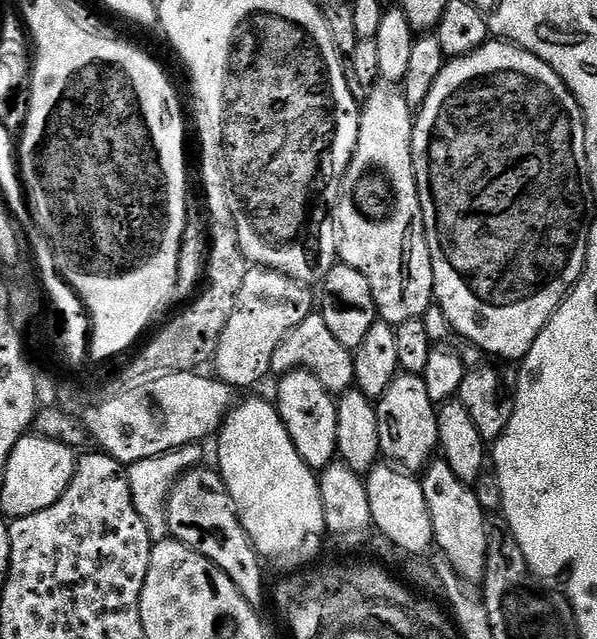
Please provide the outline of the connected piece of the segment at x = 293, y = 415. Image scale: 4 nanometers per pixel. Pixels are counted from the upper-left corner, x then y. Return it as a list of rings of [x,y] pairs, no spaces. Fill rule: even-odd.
[[[303,370],[285,372],[277,380],[280,381],[276,384],[274,407],[294,442],[294,450],[298,450],[302,462],[306,462],[308,468],[327,468],[337,459],[338,418],[333,393],[324,388],[322,382],[318,382],[312,374]]]

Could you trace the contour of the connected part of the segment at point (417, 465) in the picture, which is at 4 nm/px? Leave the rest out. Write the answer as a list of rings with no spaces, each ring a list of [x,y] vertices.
[[[396,375],[375,401],[375,406],[380,456],[409,474],[419,473],[437,455],[440,442],[436,421],[438,408],[430,394],[426,394],[423,375]]]

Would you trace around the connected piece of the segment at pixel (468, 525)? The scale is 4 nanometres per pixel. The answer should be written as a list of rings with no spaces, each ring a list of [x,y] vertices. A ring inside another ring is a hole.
[[[442,458],[433,459],[423,469],[420,485],[426,494],[426,506],[430,512],[430,522],[432,523],[432,539],[435,547],[440,547],[441,554],[448,559],[445,560],[447,567],[451,568],[457,576],[468,582],[472,582],[475,576],[476,579],[483,577],[484,567],[486,566],[489,529],[487,527],[484,528],[486,513],[482,506],[478,504],[473,489],[465,481],[459,480]]]

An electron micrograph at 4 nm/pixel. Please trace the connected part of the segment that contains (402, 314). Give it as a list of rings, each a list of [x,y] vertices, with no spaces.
[[[387,82],[377,83],[377,88],[368,96],[368,101],[363,101],[359,109],[360,129],[358,130],[358,140],[352,151],[352,157],[348,163],[348,169],[344,171],[344,179],[340,182],[338,189],[338,201],[340,205],[334,208],[334,227],[338,233],[338,256],[341,261],[354,270],[358,270],[366,276],[366,282],[370,284],[370,290],[374,296],[376,310],[379,319],[385,324],[397,325],[407,320],[414,320],[423,317],[427,308],[434,304],[434,270],[430,262],[430,250],[428,249],[428,239],[424,233],[424,219],[422,218],[422,206],[418,198],[418,186],[414,178],[414,166],[412,165],[412,126],[414,123],[414,110],[406,102],[403,91],[399,87]]]

